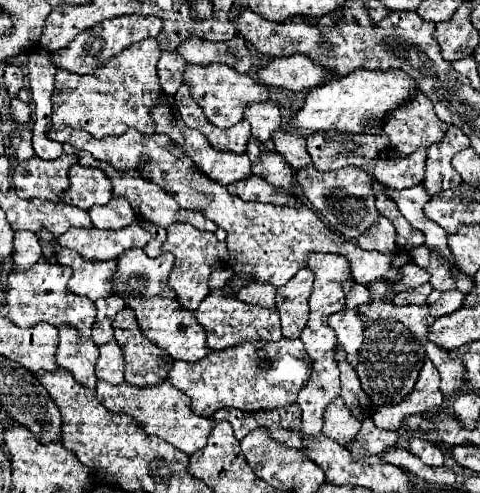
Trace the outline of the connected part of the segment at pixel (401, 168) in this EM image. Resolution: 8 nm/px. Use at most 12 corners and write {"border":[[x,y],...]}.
{"border":[[385,148],[373,178],[403,190],[425,178],[425,148],[401,154]]}

